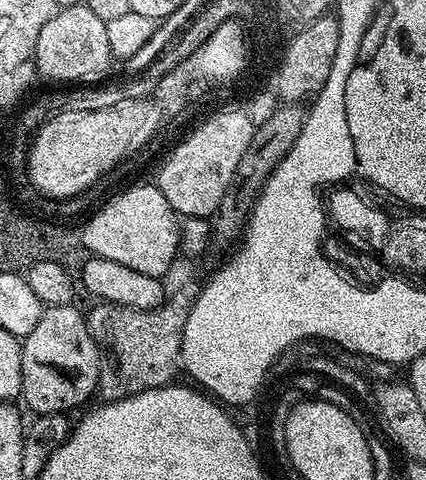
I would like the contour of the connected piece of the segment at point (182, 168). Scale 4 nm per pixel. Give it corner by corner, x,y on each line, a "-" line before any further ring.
242,115
218,116
216,120
212,120
211,124
201,128
192,140
188,140
188,143
184,144
184,147
176,152
176,155
167,158
169,161
168,168
159,167
156,174
156,186
162,190
166,202
170,202
170,206
177,214
181,217
215,217
222,198
228,193
228,187
232,184
234,170
238,170
238,162
242,162
242,154
249,142
252,141
253,131
254,129
248,125
248,120
245,120

